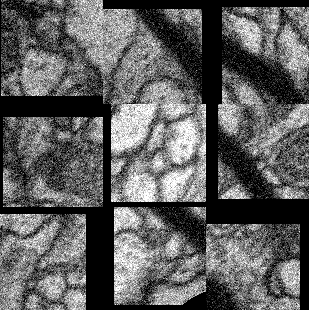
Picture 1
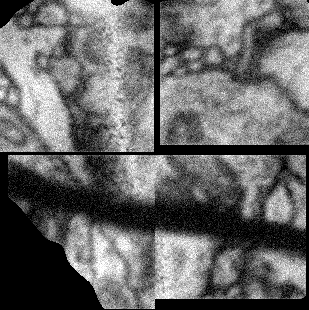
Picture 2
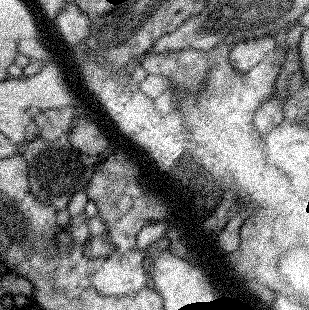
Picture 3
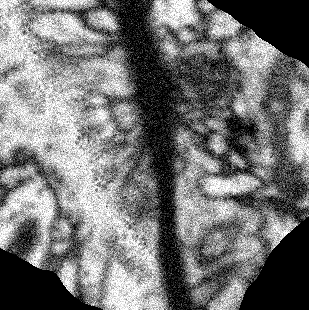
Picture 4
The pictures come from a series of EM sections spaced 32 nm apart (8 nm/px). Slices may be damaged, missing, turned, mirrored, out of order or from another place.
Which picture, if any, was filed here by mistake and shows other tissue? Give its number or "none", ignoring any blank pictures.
none

